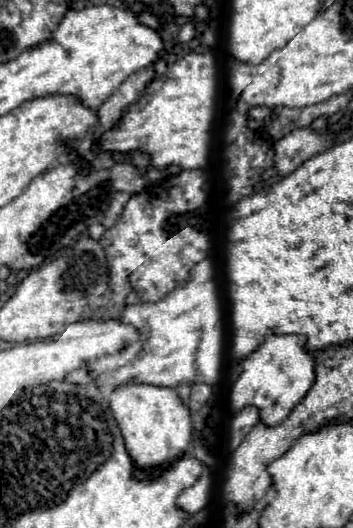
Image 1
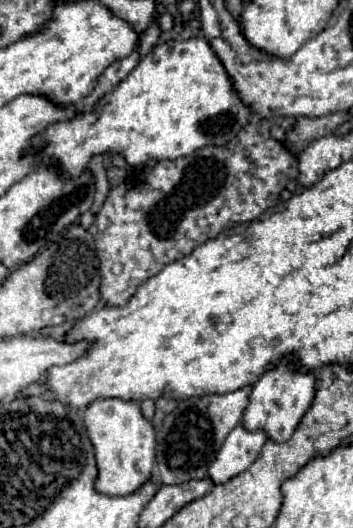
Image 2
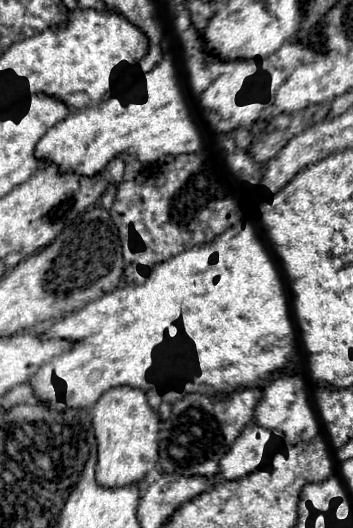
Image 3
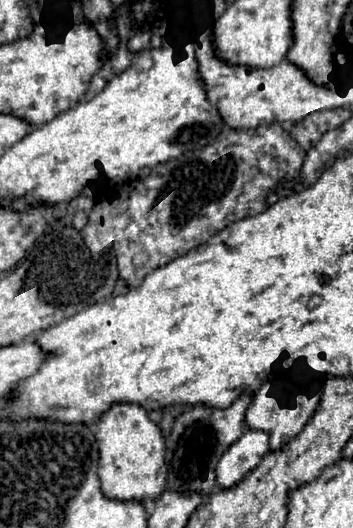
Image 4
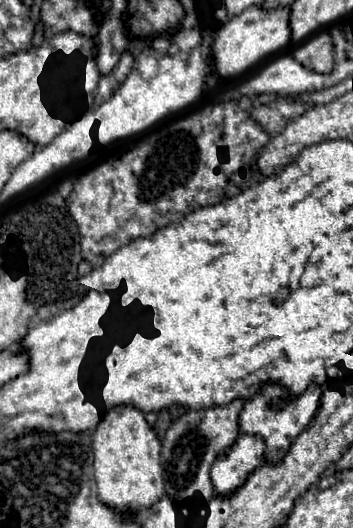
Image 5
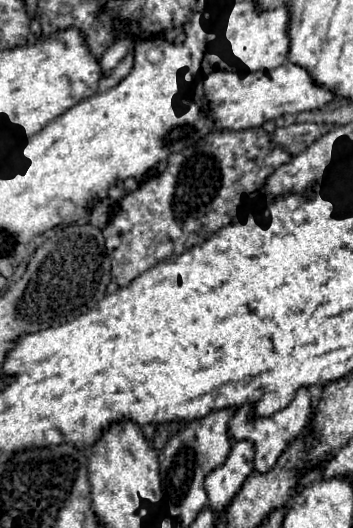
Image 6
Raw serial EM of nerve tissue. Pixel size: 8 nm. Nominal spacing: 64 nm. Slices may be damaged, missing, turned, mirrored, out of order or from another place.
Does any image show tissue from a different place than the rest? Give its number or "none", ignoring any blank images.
none

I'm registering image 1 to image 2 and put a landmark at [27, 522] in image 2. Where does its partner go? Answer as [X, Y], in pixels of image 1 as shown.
[48, 513]

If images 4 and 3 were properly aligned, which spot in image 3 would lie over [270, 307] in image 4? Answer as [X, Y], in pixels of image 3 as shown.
[274, 310]

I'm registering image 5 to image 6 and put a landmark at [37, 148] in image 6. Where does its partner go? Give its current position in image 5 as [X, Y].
[44, 165]

